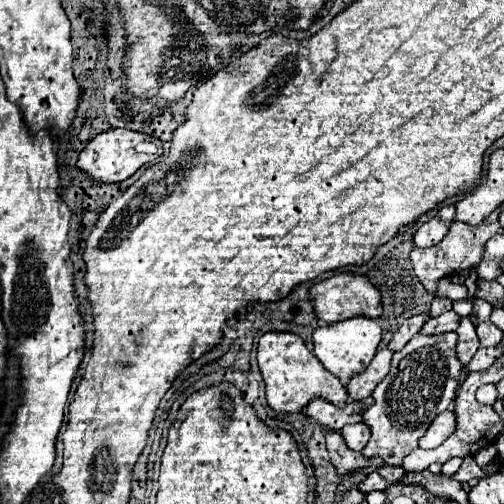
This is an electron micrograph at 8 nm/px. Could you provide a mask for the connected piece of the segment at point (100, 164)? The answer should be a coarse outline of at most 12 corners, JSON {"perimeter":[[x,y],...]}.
{"perimeter":[[108,129],[80,153],[78,167],[118,183],[152,163],[160,139]]}

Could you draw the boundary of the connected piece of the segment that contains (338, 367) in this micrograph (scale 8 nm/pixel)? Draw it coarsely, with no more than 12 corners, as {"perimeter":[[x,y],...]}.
{"perimeter":[[350,317],[320,325],[312,351],[346,385],[368,367],[382,329]]}

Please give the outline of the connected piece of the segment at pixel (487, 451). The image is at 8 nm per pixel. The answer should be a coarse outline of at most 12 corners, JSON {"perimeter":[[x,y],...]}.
{"perimeter":[[490,443],[474,457],[480,467],[486,467],[494,455],[496,447]]}

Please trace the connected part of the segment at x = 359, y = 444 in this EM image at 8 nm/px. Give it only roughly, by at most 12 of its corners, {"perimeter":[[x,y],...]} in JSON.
{"perimeter":[[366,423],[346,425],[342,437],[352,451],[362,451],[370,429]]}

